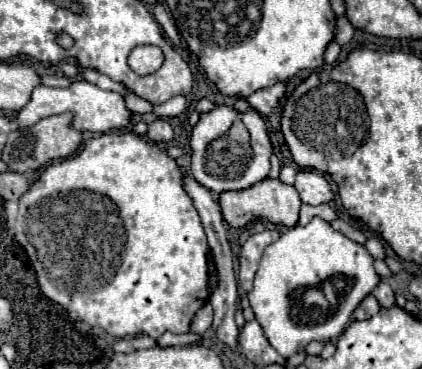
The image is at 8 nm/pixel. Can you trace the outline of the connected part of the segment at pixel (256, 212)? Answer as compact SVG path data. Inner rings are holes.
M264 179L242 191L224 191L224 193L220 193L218 203L222 209L224 221L236 229L250 225L254 219L272 219L274 223L294 227L298 223L298 211L302 205L298 191L292 185L286 185L278 179Z

